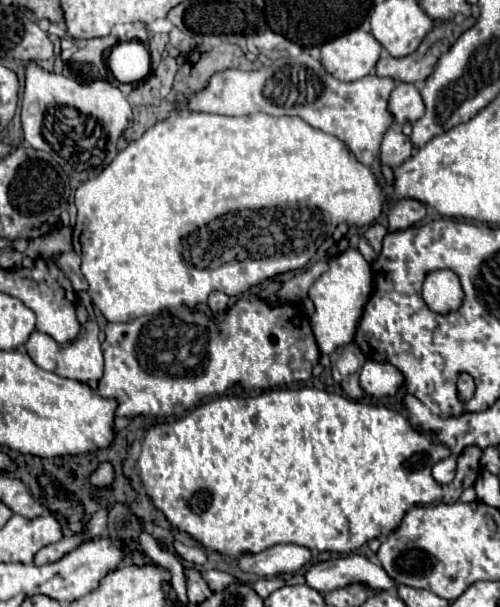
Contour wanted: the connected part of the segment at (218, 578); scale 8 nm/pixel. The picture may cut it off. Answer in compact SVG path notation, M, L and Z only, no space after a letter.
M205 570L203 576L207 576L207 582L211 584L211 590L219 590L219 588L227 588L227 584L233 584L237 578L233 578L227 572L219 572L219 570Z

